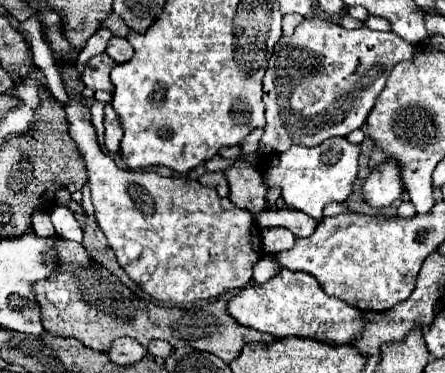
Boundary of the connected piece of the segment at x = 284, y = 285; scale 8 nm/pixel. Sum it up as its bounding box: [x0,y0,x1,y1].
[228,268,364,346]

